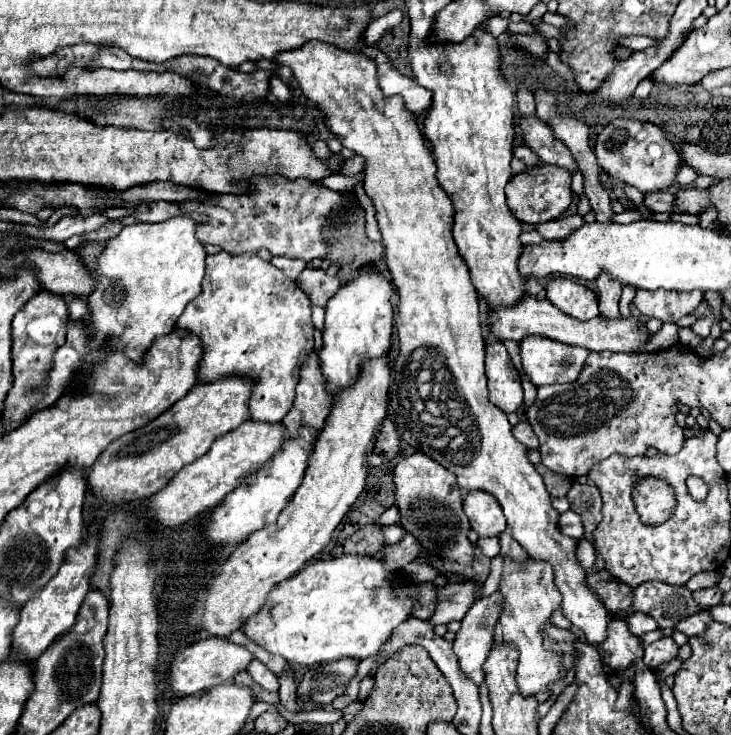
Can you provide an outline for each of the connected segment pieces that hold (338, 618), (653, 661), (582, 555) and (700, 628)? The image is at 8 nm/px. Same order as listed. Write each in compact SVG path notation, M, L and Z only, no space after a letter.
M338 556L330 560L314 560L296 576L280 582L266 604L242 628L248 638L266 648L270 654L284 656L290 664L312 666L320 662L334 662L340 658L368 658L378 654L392 630L406 622L418 606L416 596L396 596L394 590L404 586L398 582L398 572L386 572L386 566L376 556Z
M660 638L658 642L650 644L648 650L644 650L644 664L650 666L652 670L662 666L662 664L668 664L670 660L674 660L678 656L678 646L672 638Z
M582 538L578 542L578 560L580 560L580 564L594 564L594 560L596 560L594 546L586 538Z
M698 612L682 622L676 624L676 630L684 632L686 636L702 636L702 632L706 632L706 628L714 622L712 614L710 612Z

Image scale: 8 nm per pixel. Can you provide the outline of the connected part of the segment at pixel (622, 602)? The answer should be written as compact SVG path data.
M608 570L590 574L588 584L594 588L598 596L602 596L600 600L604 602L606 608L610 608L612 614L626 614L630 610L634 588L614 578Z

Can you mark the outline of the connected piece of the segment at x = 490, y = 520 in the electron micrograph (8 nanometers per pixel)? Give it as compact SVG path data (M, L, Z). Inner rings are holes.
M468 492L464 512L478 536L500 536L506 530L506 518L500 504L486 492Z

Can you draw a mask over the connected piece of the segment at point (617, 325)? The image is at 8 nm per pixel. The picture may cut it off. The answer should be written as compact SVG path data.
M526 296L524 300L520 300L520 304L512 306L512 308L502 308L498 312L492 312L488 316L488 324L492 328L492 332L498 336L498 340L516 340L520 342L526 336L538 334L538 336L546 336L550 340L558 340L562 344L570 344L570 346L582 346L590 352L602 352L602 350L610 350L610 352L640 352L644 350L644 346L650 340L650 332L646 328L646 324L642 320L638 320L636 316L618 316L618 318L602 318L596 316L588 322L576 320L564 312L560 312L556 306L552 306L548 300L536 300L534 296Z

